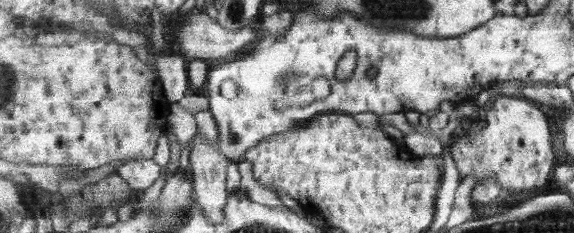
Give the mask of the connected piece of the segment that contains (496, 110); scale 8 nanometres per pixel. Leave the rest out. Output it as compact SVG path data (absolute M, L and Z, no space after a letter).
M507 95L489 102L486 108L487 125L480 130L458 130L448 146L460 179L496 179L503 195L544 186L556 167L556 150L546 112L534 100Z

